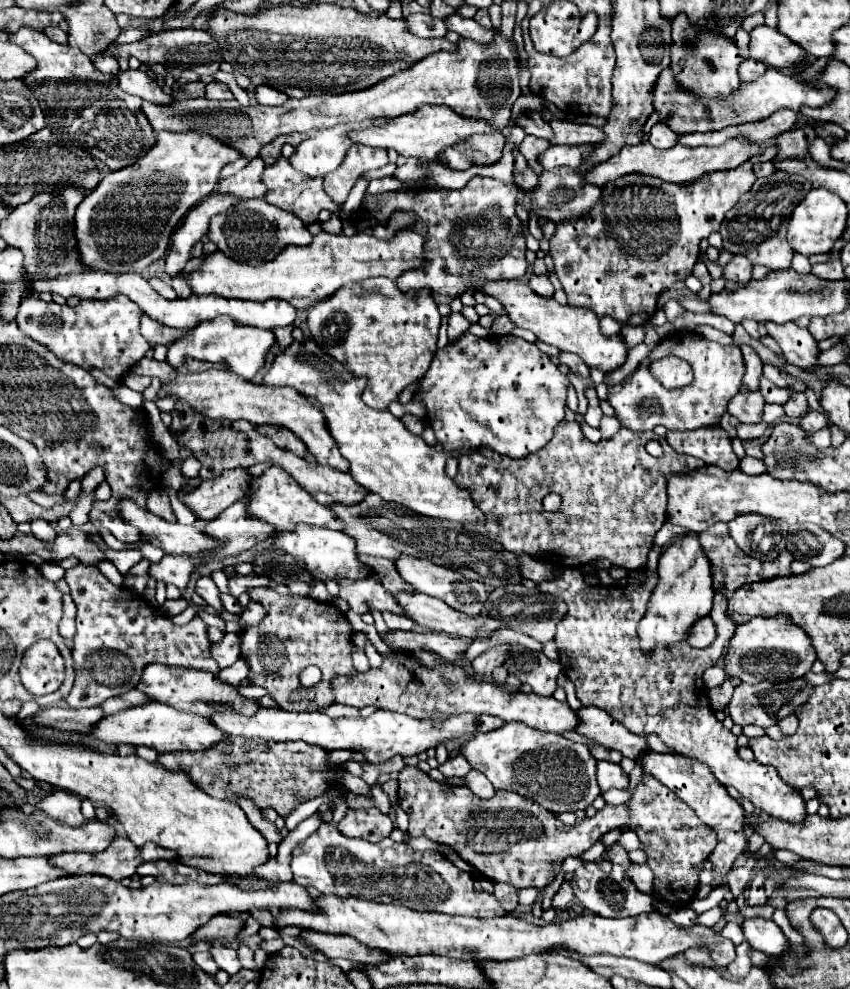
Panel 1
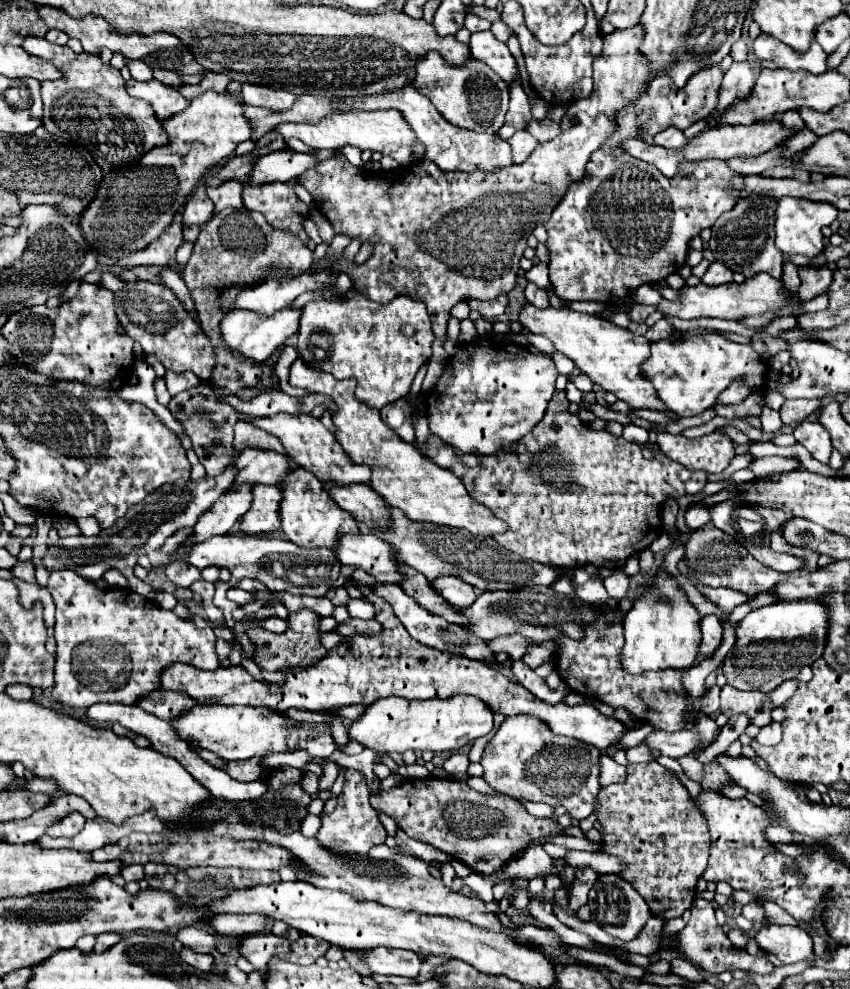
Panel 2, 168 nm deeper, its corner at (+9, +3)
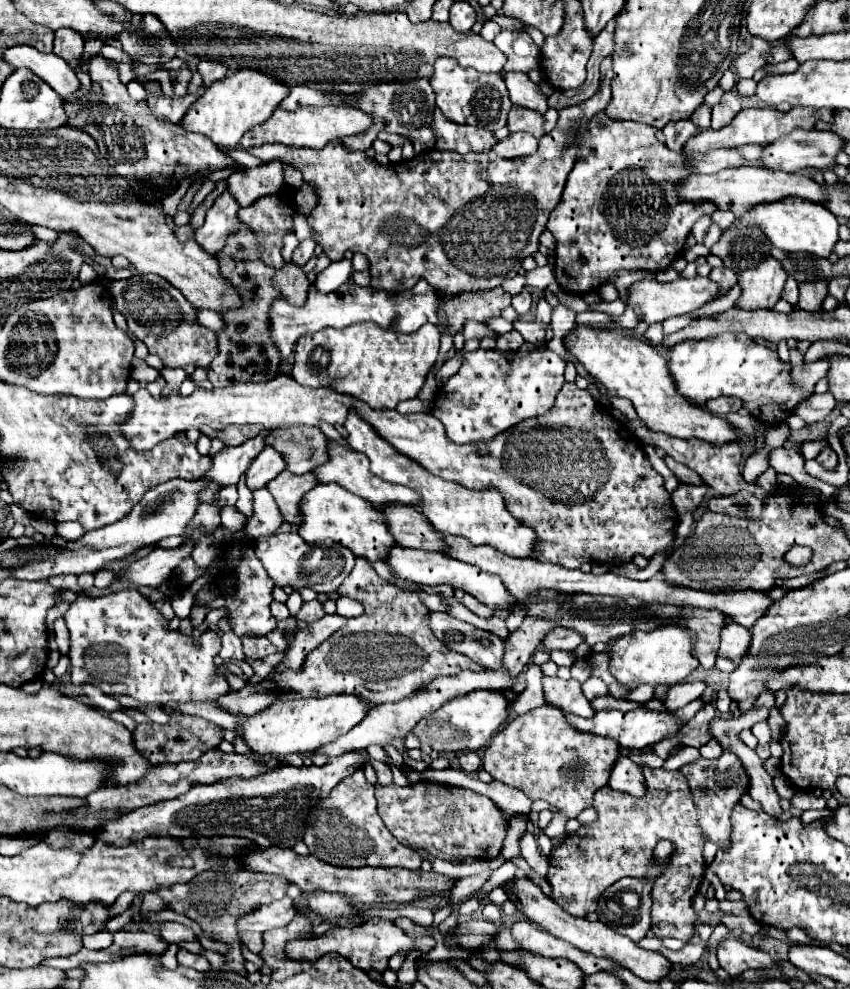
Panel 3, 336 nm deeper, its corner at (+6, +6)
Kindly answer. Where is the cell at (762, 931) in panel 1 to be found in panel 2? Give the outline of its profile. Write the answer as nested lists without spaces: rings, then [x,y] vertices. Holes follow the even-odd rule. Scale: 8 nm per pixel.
[[[761,926],[755,934],[759,948],[775,954],[783,964],[813,960],[813,940],[801,926]]]

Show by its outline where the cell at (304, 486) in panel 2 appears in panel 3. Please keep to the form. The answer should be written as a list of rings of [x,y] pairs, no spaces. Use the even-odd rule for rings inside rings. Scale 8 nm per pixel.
[[[320,483],[310,493],[304,495],[302,501],[302,513],[304,513],[304,523],[300,525],[298,533],[306,541],[324,541],[332,539],[344,547],[348,547],[356,557],[366,557],[366,559],[380,559],[384,561],[388,553],[398,547],[398,541],[394,535],[388,531],[386,517],[380,509],[376,509],[370,501],[346,491],[344,487],[336,483]]]

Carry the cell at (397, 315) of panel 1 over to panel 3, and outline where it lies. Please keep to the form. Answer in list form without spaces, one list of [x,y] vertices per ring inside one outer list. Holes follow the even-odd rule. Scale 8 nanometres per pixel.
[[[373,322],[354,323],[346,329],[322,329],[298,341],[292,377],[300,385],[330,387],[336,393],[352,395],[374,409],[396,409],[400,401],[414,399],[420,393],[430,369],[436,365],[438,349],[440,331],[434,325],[424,325],[412,335],[382,329]]]

